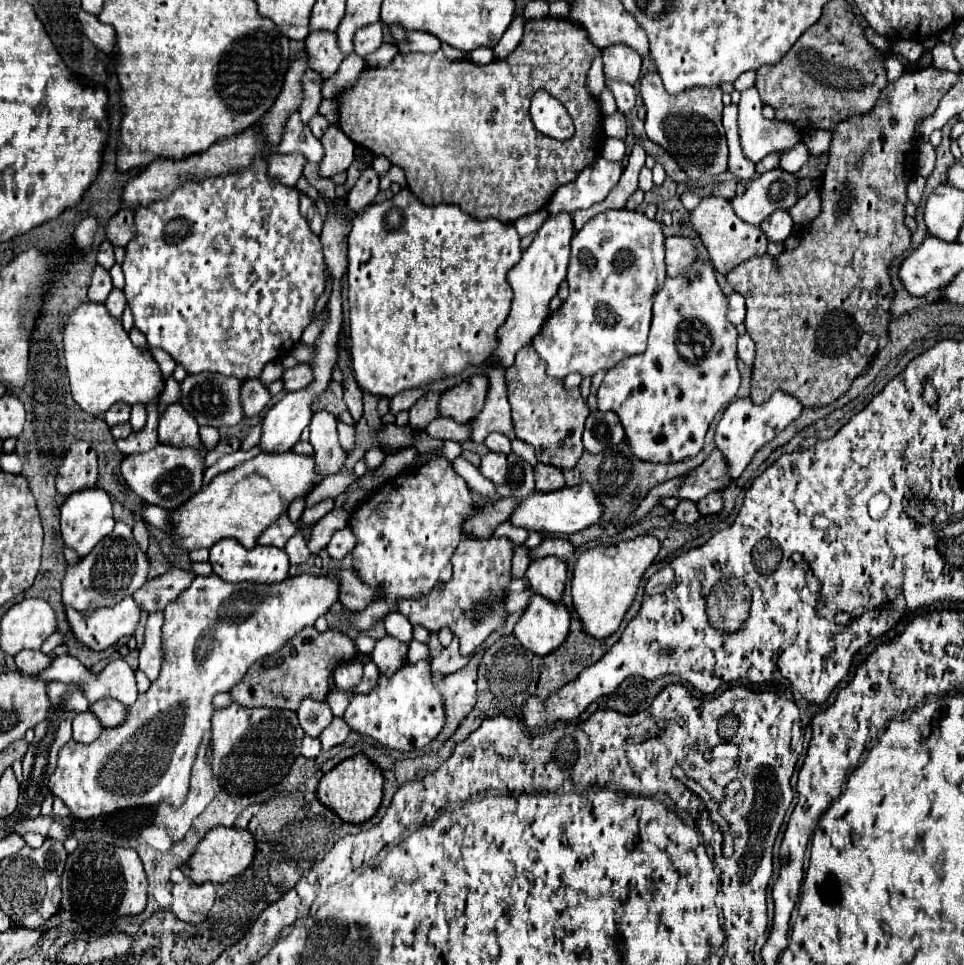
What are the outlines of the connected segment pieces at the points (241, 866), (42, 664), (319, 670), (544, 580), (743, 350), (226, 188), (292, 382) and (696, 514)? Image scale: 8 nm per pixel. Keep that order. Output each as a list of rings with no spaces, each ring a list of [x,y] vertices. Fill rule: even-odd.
[[[218,826],[218,828],[212,828],[204,836],[204,840],[198,844],[196,852],[192,854],[192,858],[182,866],[182,872],[188,878],[192,878],[196,884],[202,884],[202,882],[222,884],[222,882],[246,872],[252,866],[254,856],[256,856],[256,842],[250,832],[240,830],[240,828]]]
[[[22,650],[16,656],[16,666],[22,674],[38,674],[46,670],[54,662],[52,654],[44,654],[40,650]]]
[[[306,628],[298,638],[292,638],[282,650],[280,658],[278,654],[272,654],[270,658],[262,658],[262,662],[256,662],[246,672],[246,678],[230,690],[234,702],[246,706],[246,708],[288,708],[298,710],[300,702],[304,698],[314,698],[318,702],[324,702],[330,692],[330,680],[338,664],[352,662],[354,656],[358,656],[358,648],[346,634],[338,630],[326,630],[324,634],[318,634],[316,628]]]
[[[546,556],[546,558],[536,558],[528,566],[526,578],[530,580],[530,588],[534,594],[542,594],[552,602],[560,602],[568,572],[566,572],[566,564],[560,558]]]
[[[748,334],[744,336],[738,336],[738,358],[746,364],[746,366],[752,366],[754,364],[754,358],[756,358],[756,350],[754,350],[754,342]]]
[[[258,158],[250,168],[242,172],[228,174],[222,178],[206,178],[200,182],[188,182],[180,186],[166,200],[158,200],[144,208],[138,208],[136,210],[136,238],[130,240],[126,246],[126,258],[124,258],[122,270],[126,276],[124,294],[134,314],[134,326],[140,332],[144,332],[150,348],[162,348],[164,352],[168,352],[176,360],[176,364],[186,368],[188,374],[198,374],[206,370],[206,372],[220,372],[226,376],[236,376],[236,378],[246,378],[246,380],[256,378],[258,370],[262,370],[266,362],[284,358],[288,350],[300,342],[304,328],[312,322],[316,302],[324,292],[322,242],[310,230],[306,218],[302,218],[298,212],[298,190],[290,186],[282,186],[280,182],[274,182],[272,178],[268,178],[266,160],[258,160]]]
[[[300,362],[300,364],[296,364],[294,368],[286,370],[286,372],[282,374],[282,378],[284,378],[286,390],[296,392],[296,390],[308,388],[308,386],[314,382],[314,370],[310,368],[310,364],[302,364],[302,362]]]
[[[682,500],[678,504],[678,508],[674,510],[674,518],[678,522],[688,522],[688,524],[694,524],[698,518],[700,518],[700,510],[698,510],[698,504],[692,502],[692,500]]]

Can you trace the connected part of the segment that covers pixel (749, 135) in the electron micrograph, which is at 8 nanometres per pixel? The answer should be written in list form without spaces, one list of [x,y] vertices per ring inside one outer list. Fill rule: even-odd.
[[[756,88],[742,92],[738,102],[738,128],[742,150],[752,162],[760,162],[766,154],[792,148],[800,142],[794,126],[788,128],[788,124],[778,120],[762,118],[762,100]]]

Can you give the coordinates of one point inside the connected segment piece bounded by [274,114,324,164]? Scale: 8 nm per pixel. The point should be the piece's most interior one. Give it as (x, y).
(297, 138)

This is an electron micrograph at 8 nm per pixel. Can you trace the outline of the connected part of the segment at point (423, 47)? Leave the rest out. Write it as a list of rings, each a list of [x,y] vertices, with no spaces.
[[[390,30],[390,32],[402,54],[408,54],[408,52],[434,54],[436,50],[440,50],[440,40],[432,34],[422,34],[414,30]]]

